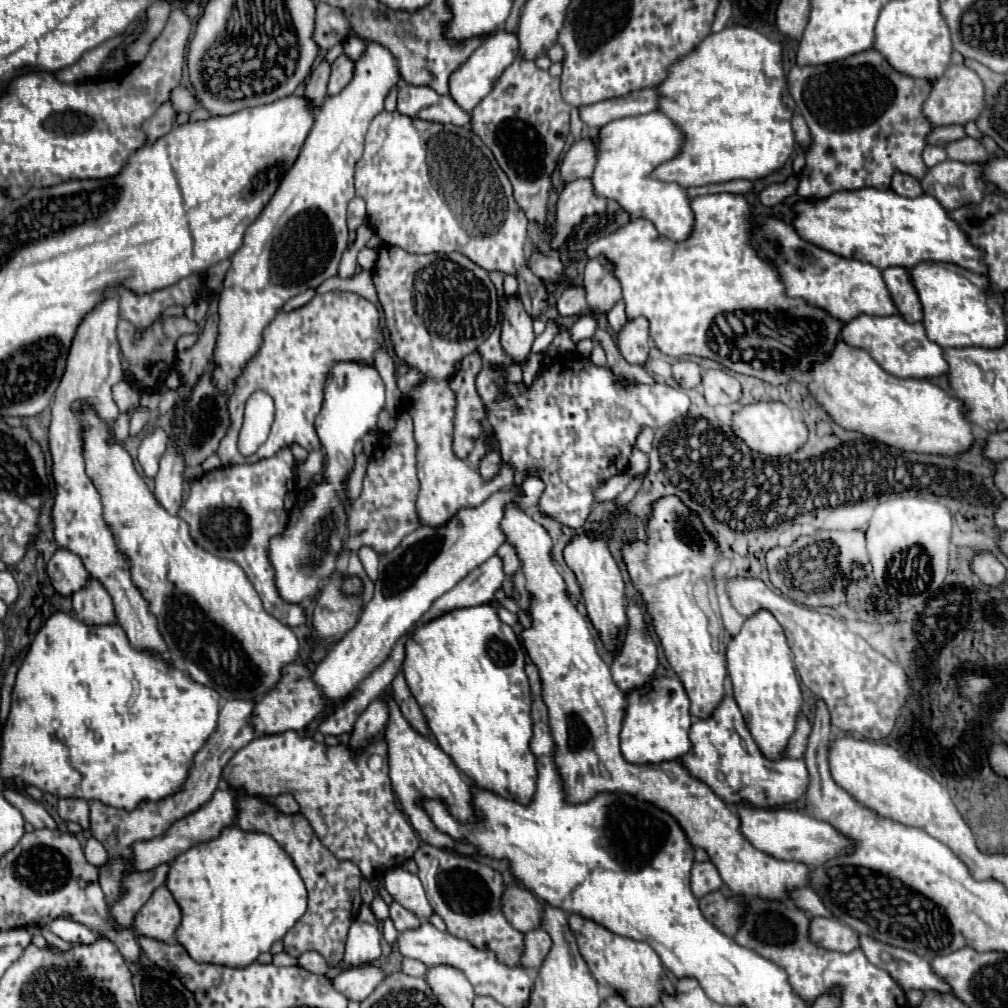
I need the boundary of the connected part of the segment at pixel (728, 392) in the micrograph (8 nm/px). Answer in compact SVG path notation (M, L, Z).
M725 370L703 372L703 396L711 406L735 404L741 396L741 384Z

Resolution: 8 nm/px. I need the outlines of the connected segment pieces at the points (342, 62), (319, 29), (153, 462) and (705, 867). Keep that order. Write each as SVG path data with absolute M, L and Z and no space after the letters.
M341 54L331 64L331 78L329 78L329 84L327 84L327 96L339 94L349 84L351 76L353 76L353 62Z
M317 4L317 16L315 16L315 32L313 40L321 50L329 50L335 44L343 42L349 34L347 20L343 12L337 8L331 8L327 4Z
M155 428L149 436L143 438L143 442L139 446L137 460L139 460L147 478L155 478L155 474L159 470L159 460L167 448L167 440L169 440L169 436L163 428Z
M707 860L707 862L695 862L691 870L691 890L695 892L697 898L703 898L709 892L715 892L723 886L723 880L717 872L717 868Z

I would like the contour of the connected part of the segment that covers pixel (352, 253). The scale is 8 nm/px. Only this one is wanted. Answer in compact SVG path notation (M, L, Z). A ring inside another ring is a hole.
M357 232L355 242L351 242L351 244L347 246L347 250L343 252L343 256L341 256L339 272L337 272L339 278L351 278L351 276L357 272L357 252L367 244L367 240L369 240L367 234L365 234L365 238L361 240L361 232Z

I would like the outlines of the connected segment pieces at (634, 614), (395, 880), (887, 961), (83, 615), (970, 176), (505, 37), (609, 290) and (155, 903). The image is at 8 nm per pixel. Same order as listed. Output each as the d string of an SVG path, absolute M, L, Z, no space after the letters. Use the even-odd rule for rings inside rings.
M629 604L627 618L629 618L629 632L623 640L621 650L615 654L611 666L613 680L623 692L635 690L643 686L647 680L651 680L659 664L657 646L645 630L641 608Z
M391 868L383 876L383 886L395 898L395 902L415 912L419 918L429 918L433 914L417 874L411 874L403 868Z
M859 934L859 946L865 952L867 960L891 974L891 978L903 990L935 990L943 994L951 994L953 988L931 970L931 964L915 952L907 952L905 948L897 948L885 942L879 942L871 936Z
M89 580L87 588L73 594L73 610L77 618L89 626L117 624L111 598L97 580Z
M945 160L933 166L921 180L923 192L935 196L947 210L959 208L967 202L979 202L983 198L983 186L977 164L955 160Z
M497 30L495 36L491 36L491 40L485 40L469 58L463 66L459 66L451 78L449 78L449 96L453 98L453 102L463 108L465 112L471 112L479 100L483 100L491 88L495 86L495 80L499 80L503 68L507 68L507 64L513 62L513 58L517 56L517 36L509 34L505 30Z
M603 256L587 262L585 274L583 274L583 288L587 294L589 310L597 316L607 314L621 300L619 282L613 276L611 264L607 264Z
M159 886L135 916L135 930L141 936L167 944L175 942L175 930L181 922L181 908L167 886Z

